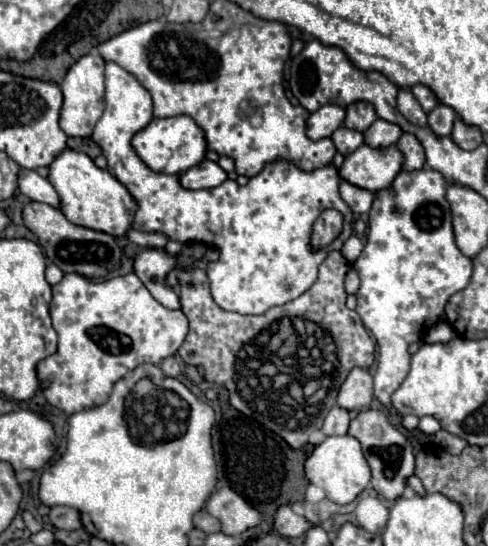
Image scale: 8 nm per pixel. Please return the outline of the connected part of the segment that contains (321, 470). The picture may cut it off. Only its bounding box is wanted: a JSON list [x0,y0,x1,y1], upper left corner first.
[306,436,370,504]

